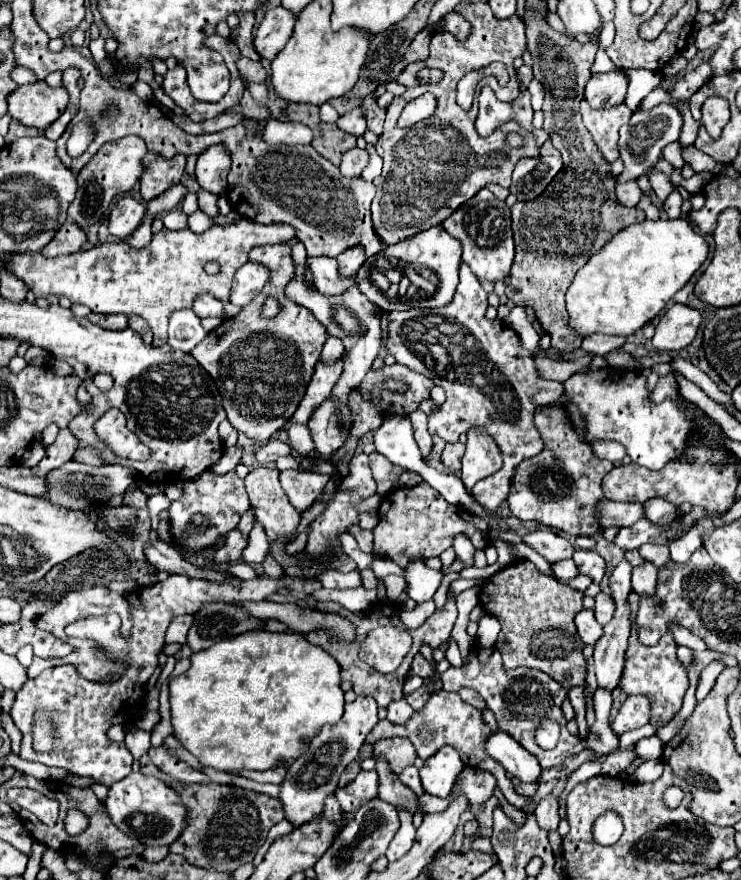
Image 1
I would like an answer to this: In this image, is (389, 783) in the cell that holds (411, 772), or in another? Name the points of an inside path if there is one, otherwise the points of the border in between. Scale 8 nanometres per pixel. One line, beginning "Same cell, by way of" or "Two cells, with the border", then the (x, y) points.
Two cells, with the border (398, 774), (398, 779), (400, 779), (400, 781), (404, 783), (404, 785), (407, 785), (410, 789), (412, 789), (412, 791), (419, 798)

